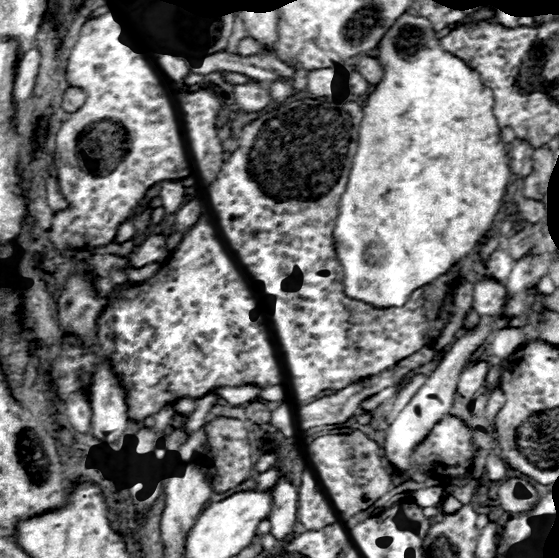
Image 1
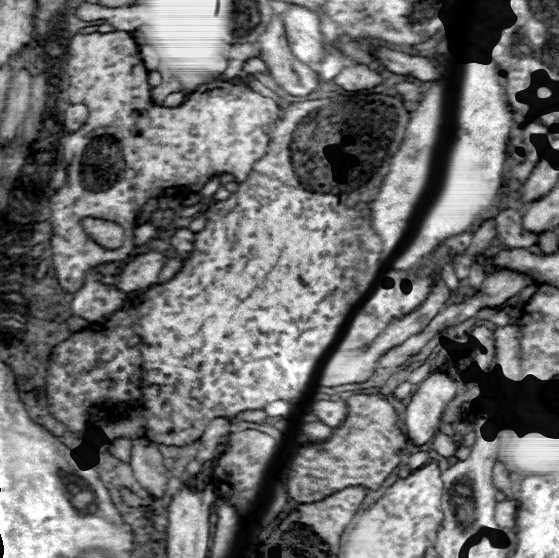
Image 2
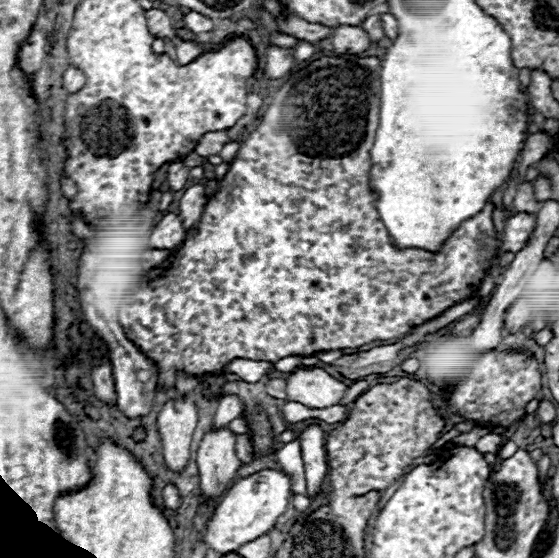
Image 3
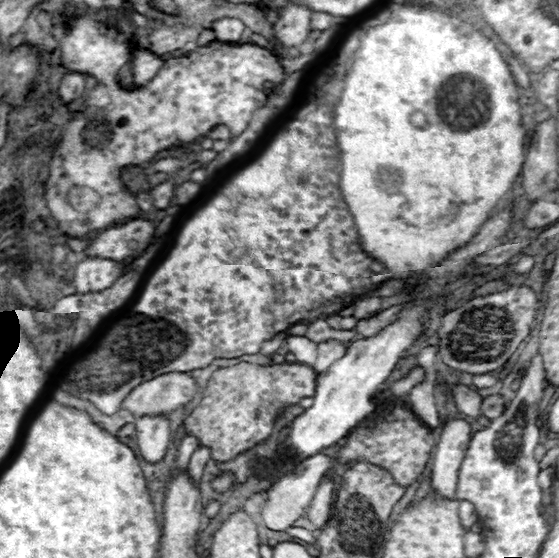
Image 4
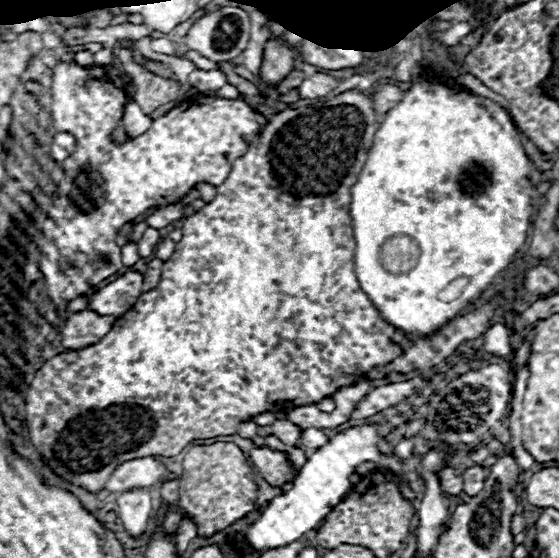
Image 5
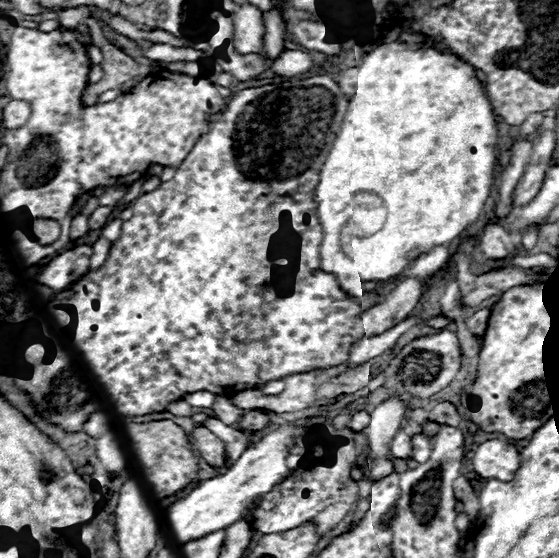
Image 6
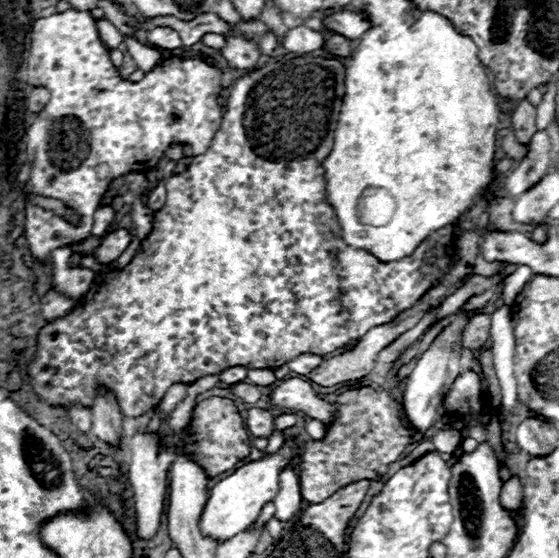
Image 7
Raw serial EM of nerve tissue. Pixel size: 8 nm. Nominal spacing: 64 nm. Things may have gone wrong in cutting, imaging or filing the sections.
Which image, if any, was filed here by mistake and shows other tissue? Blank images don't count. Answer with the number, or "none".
none

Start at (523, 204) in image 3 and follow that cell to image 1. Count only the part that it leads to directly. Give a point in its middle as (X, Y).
(499, 266)

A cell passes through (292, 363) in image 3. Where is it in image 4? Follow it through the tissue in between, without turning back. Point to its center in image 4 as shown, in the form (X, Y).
(306, 352)

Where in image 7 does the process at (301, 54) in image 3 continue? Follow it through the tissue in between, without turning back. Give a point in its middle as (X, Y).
(267, 44)

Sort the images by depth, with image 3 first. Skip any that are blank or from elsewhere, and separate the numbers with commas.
3, 1, 7, 2, 6, 5, 4

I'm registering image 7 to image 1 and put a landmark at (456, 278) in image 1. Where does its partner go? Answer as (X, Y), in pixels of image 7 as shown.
(457, 223)

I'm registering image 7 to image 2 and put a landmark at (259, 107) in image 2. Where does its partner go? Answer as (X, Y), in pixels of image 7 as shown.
(211, 78)

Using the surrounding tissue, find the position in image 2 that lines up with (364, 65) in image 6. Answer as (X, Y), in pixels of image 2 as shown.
(430, 103)

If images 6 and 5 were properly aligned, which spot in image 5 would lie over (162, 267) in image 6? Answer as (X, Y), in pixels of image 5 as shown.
(216, 288)

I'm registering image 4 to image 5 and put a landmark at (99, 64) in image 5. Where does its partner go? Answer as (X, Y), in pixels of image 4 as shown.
(111, 1)

